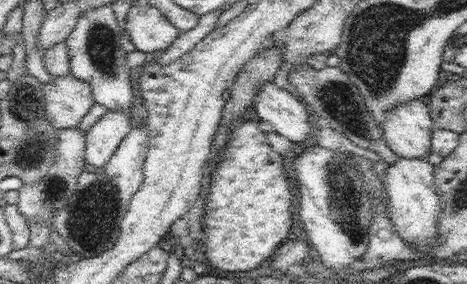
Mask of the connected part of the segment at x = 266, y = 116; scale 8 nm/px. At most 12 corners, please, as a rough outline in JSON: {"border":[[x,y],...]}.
{"border":[[275,83],[257,89],[262,121],[293,143],[310,137],[309,108]]}

